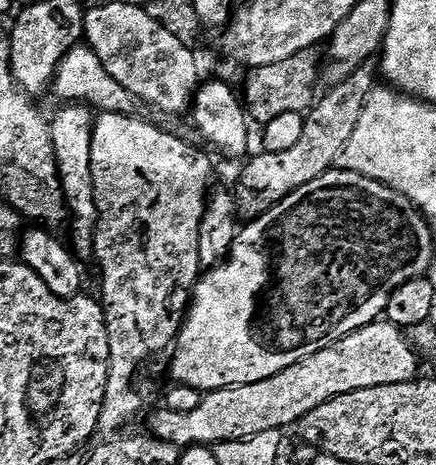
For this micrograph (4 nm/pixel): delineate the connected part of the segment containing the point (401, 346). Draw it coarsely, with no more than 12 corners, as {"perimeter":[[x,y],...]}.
{"perimeter":[[368,323],[267,381],[164,405],[178,449],[292,428],[355,389],[418,378],[402,328]]}

